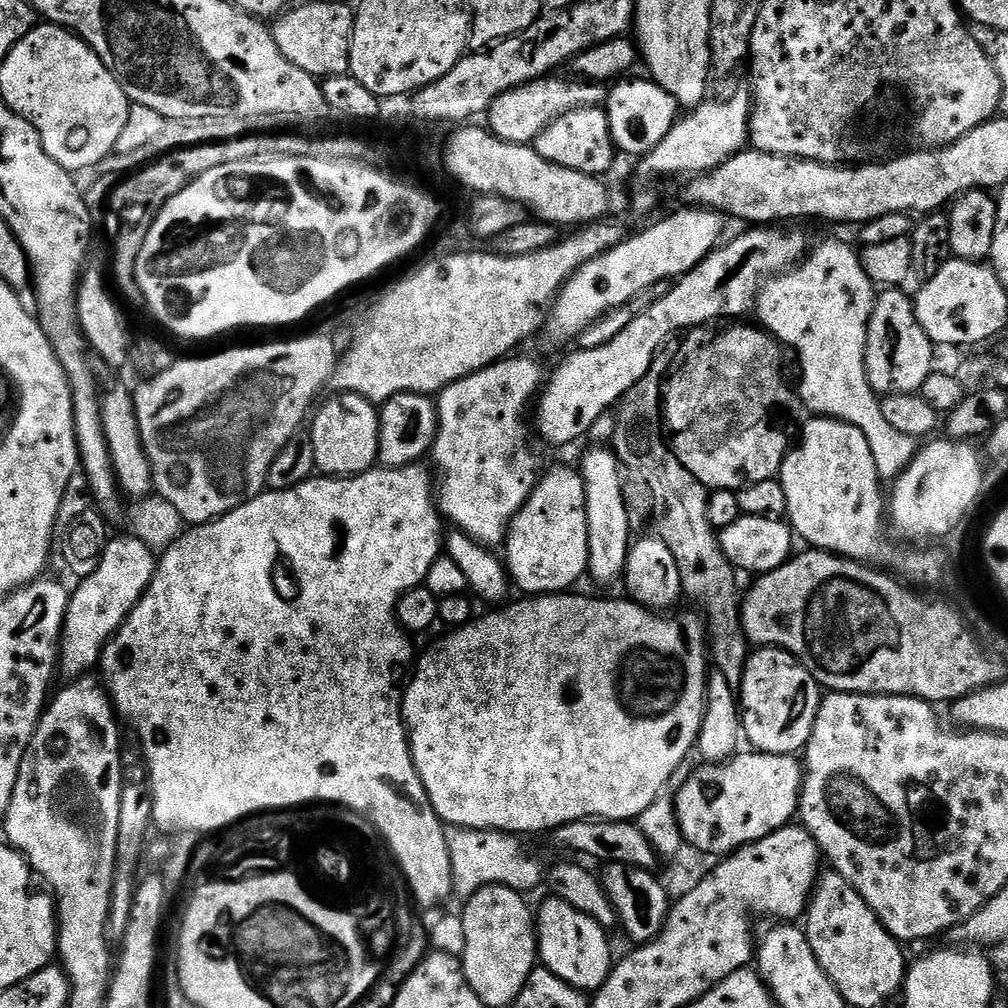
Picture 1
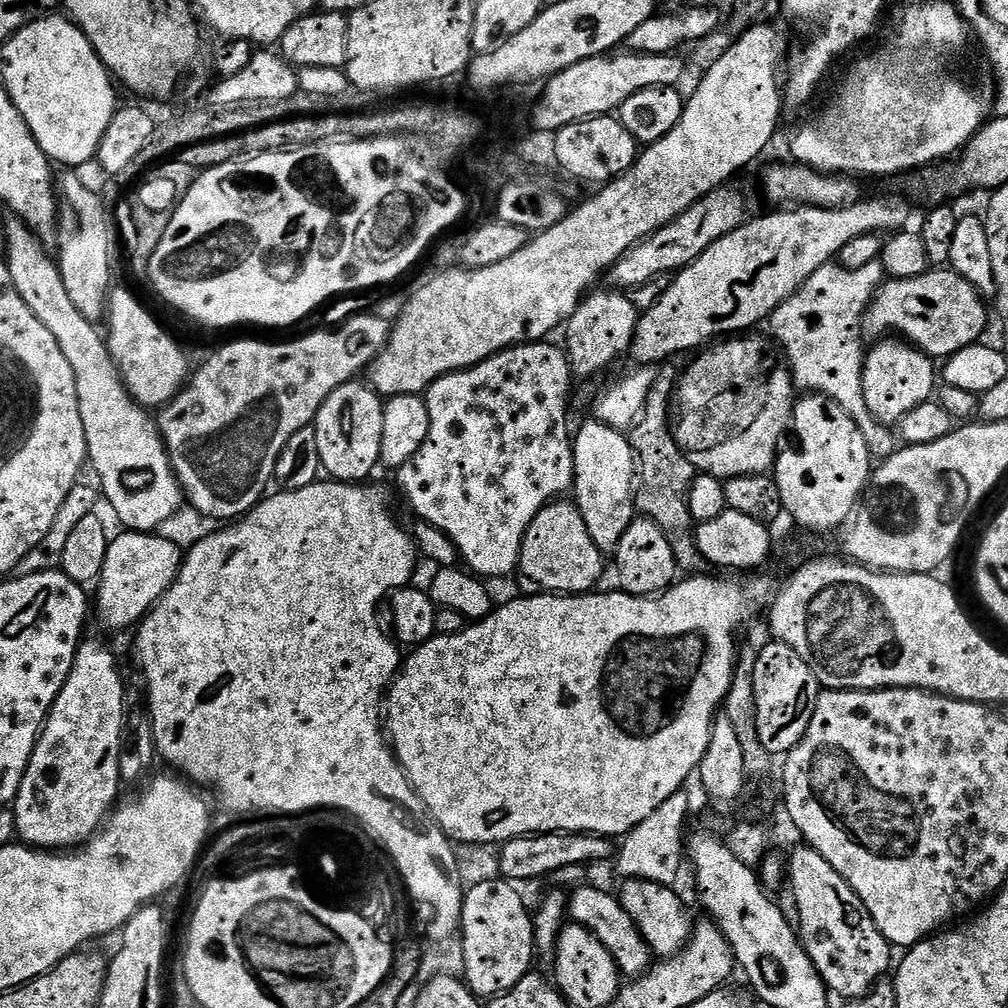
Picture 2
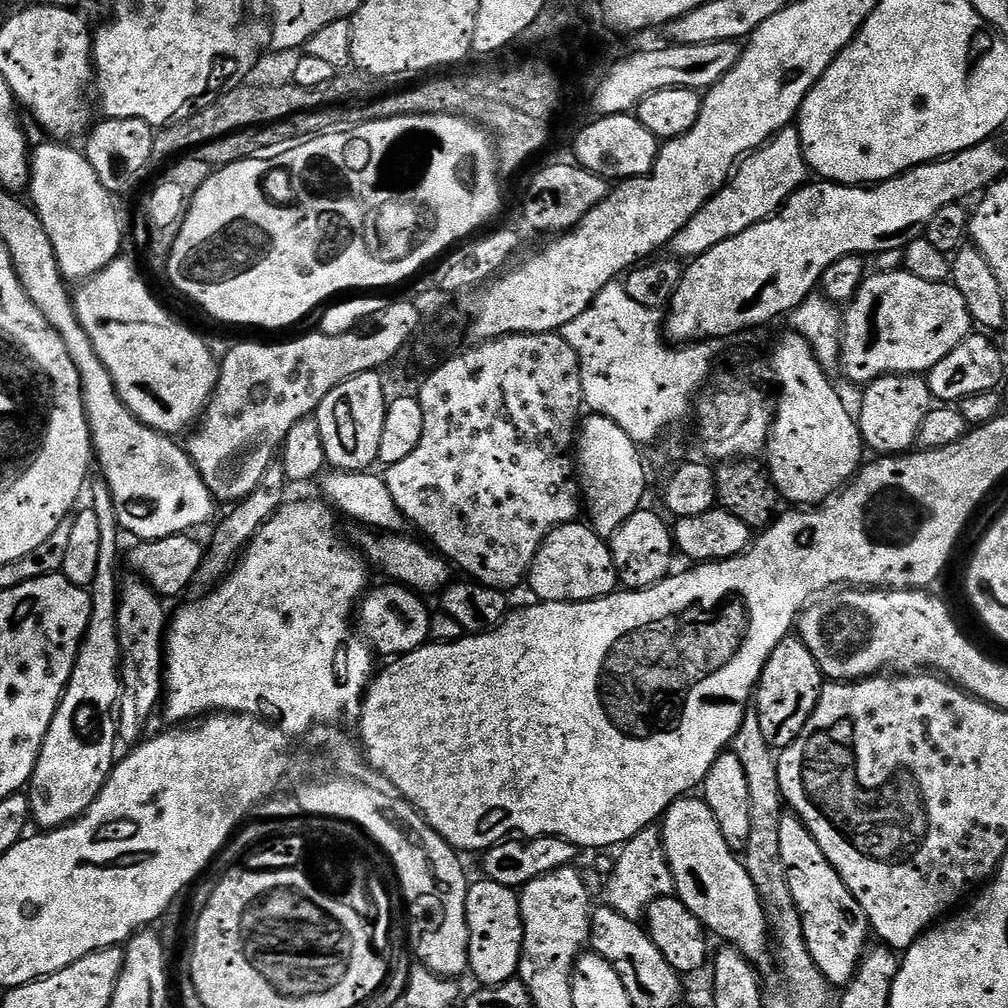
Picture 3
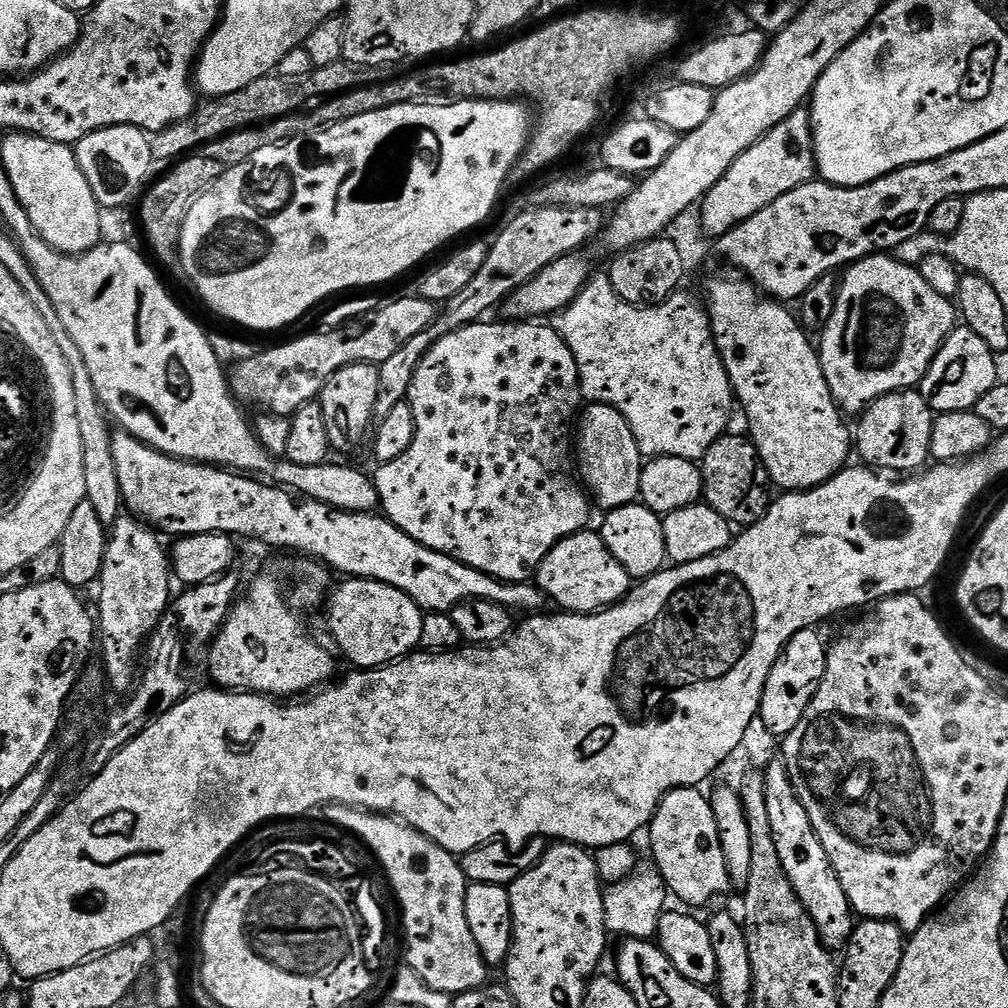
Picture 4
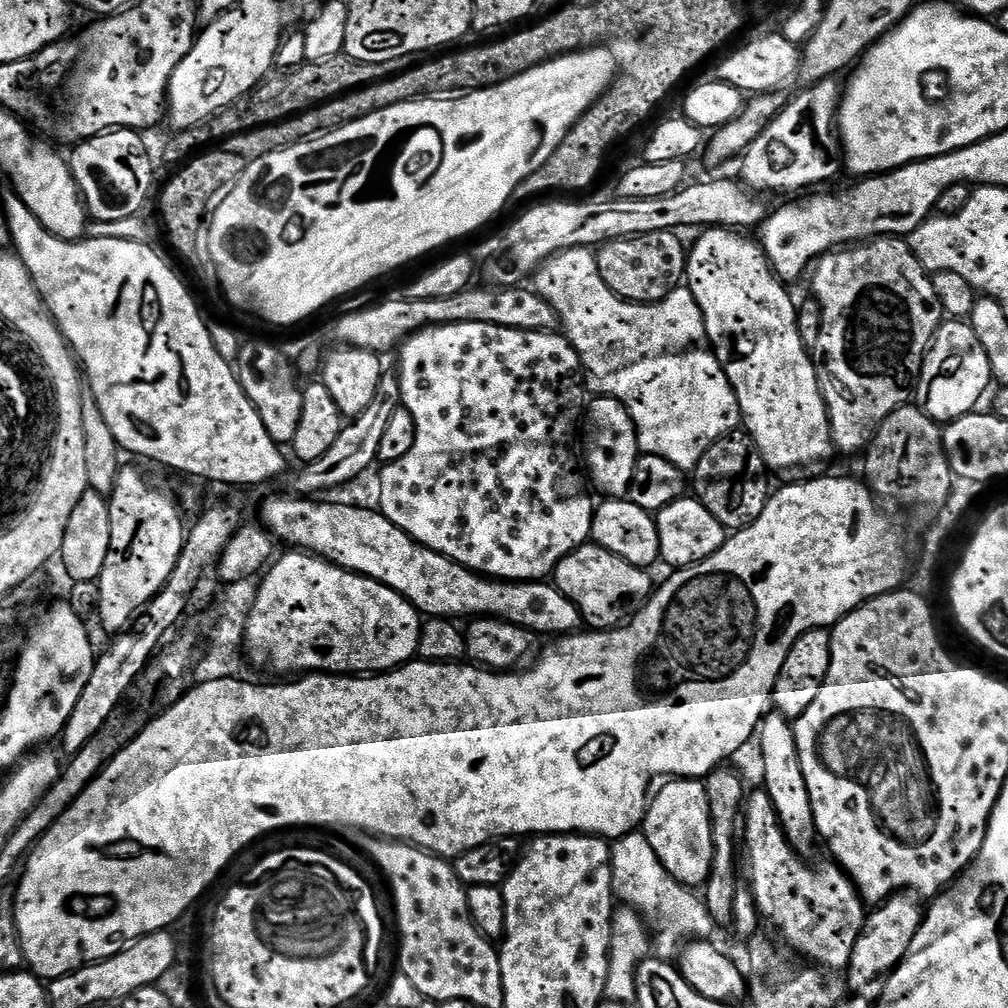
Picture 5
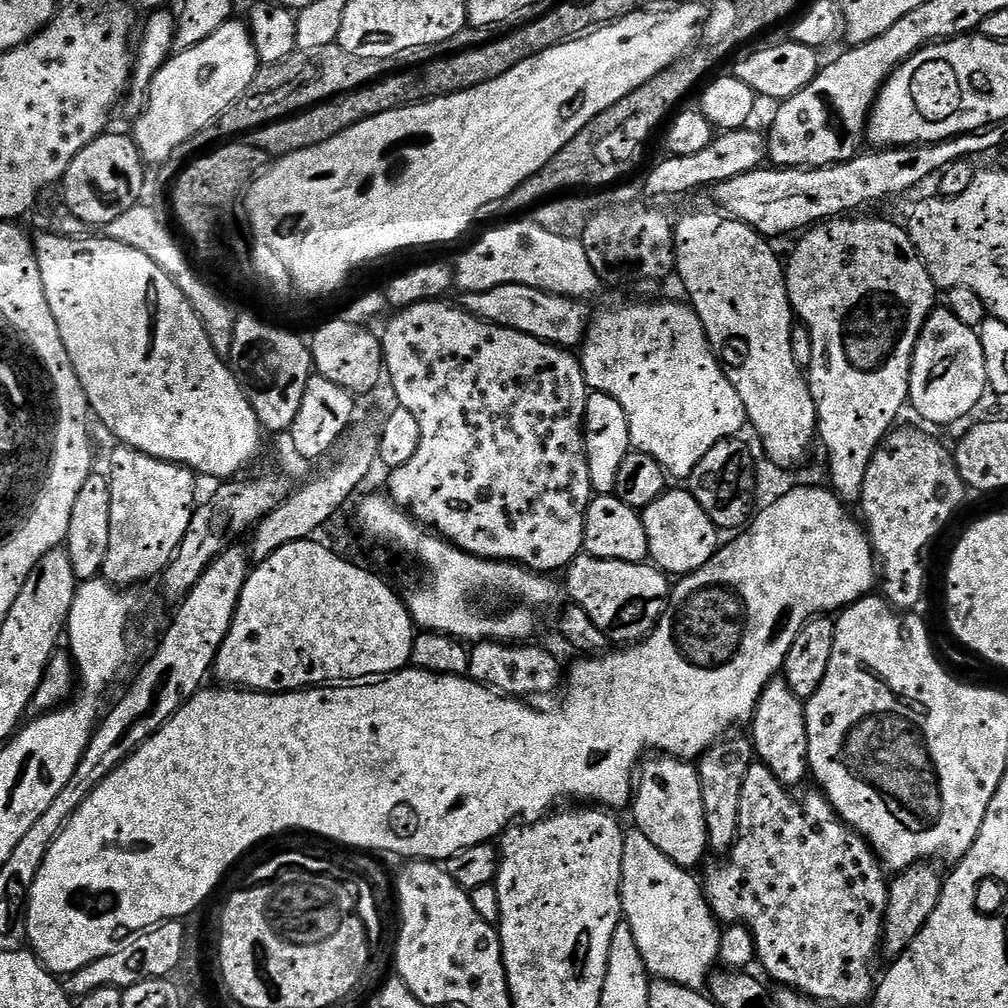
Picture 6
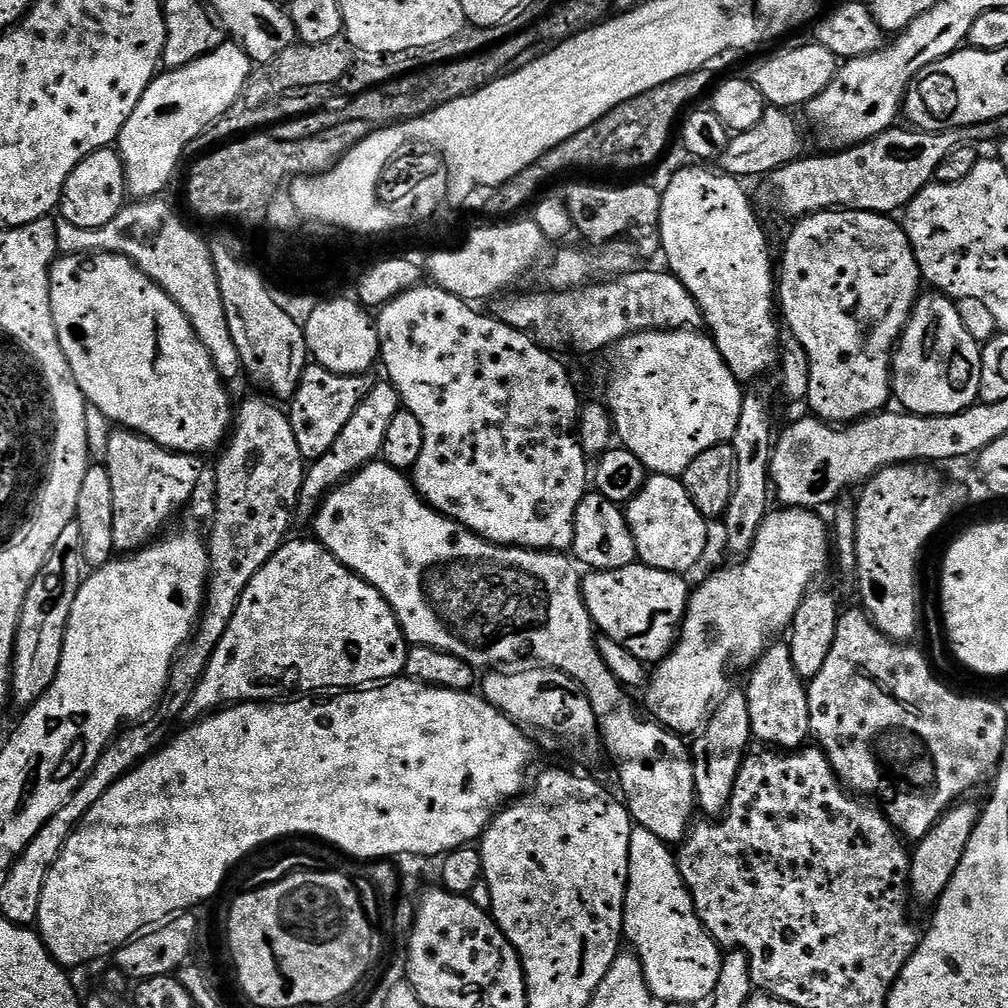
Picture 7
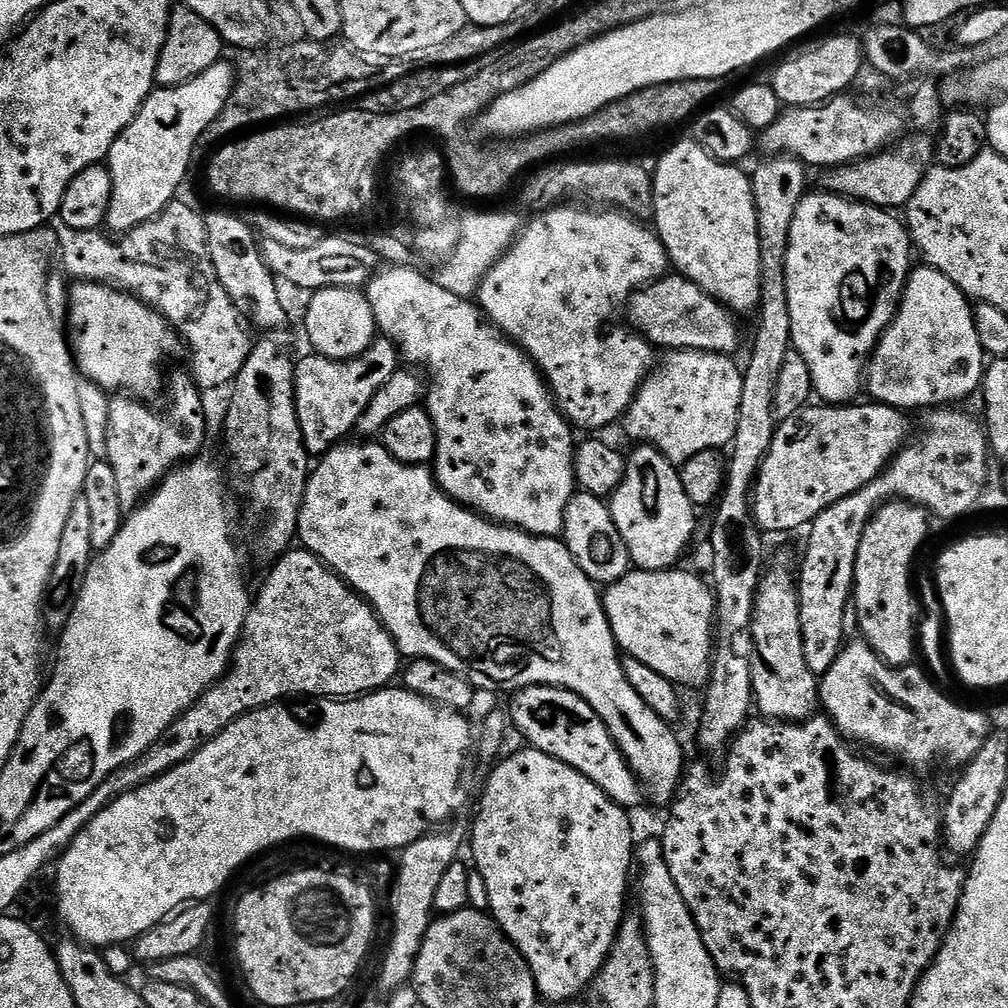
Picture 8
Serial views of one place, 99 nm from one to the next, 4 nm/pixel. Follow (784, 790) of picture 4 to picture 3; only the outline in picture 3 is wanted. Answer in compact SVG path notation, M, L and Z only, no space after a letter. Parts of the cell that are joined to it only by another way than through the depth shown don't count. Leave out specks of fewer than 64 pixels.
M795 814L784 815L778 826L778 847L782 849L782 866L786 866L790 894L794 894L794 902L800 911L802 930L806 938L806 946L810 950L810 958L814 958L818 970L822 970L829 985L846 986L854 978L856 967L860 965L860 959L864 957L870 944L868 941L870 929L866 914L862 910L862 906L858 906L854 894L850 894L850 890L834 870L832 863L826 858L826 854L822 854L822 846L818 846L814 834L810 834L810 830L800 821L799 816Z

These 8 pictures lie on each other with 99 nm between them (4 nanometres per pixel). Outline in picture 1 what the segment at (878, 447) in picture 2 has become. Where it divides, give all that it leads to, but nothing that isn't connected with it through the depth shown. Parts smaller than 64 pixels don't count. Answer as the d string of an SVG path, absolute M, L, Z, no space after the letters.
M824 240L815 248L816 245L791 270L765 283L756 298L755 315L760 315L759 323L781 345L796 351L804 371L804 377L798 380L803 407L805 404L813 417L829 416L858 426L866 442L870 442L881 481L895 481L916 457L918 440L886 422L881 397L872 391L866 378L868 323L876 304L877 285L862 270L857 249L840 240Z

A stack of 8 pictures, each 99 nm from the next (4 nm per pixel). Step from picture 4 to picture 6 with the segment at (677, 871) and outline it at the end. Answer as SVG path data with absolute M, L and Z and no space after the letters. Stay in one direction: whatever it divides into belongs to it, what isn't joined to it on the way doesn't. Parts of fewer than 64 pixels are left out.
M679 758L656 759L660 760L652 760L639 769L630 813L636 819L638 831L646 834L646 838L650 838L670 862L689 870L695 869L704 852L709 851L697 765Z

